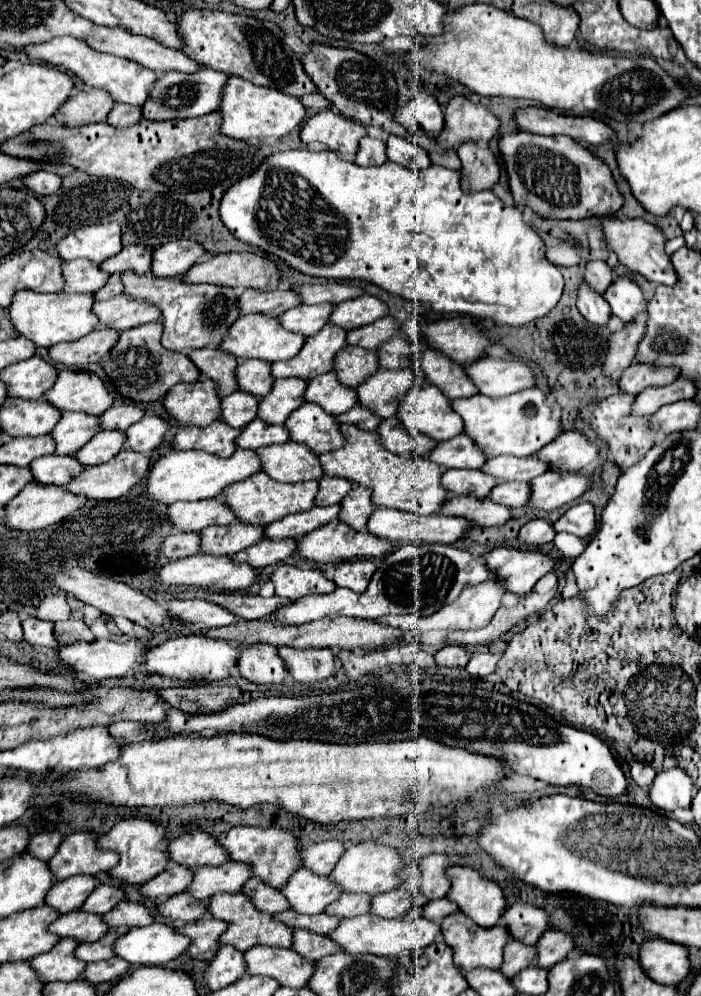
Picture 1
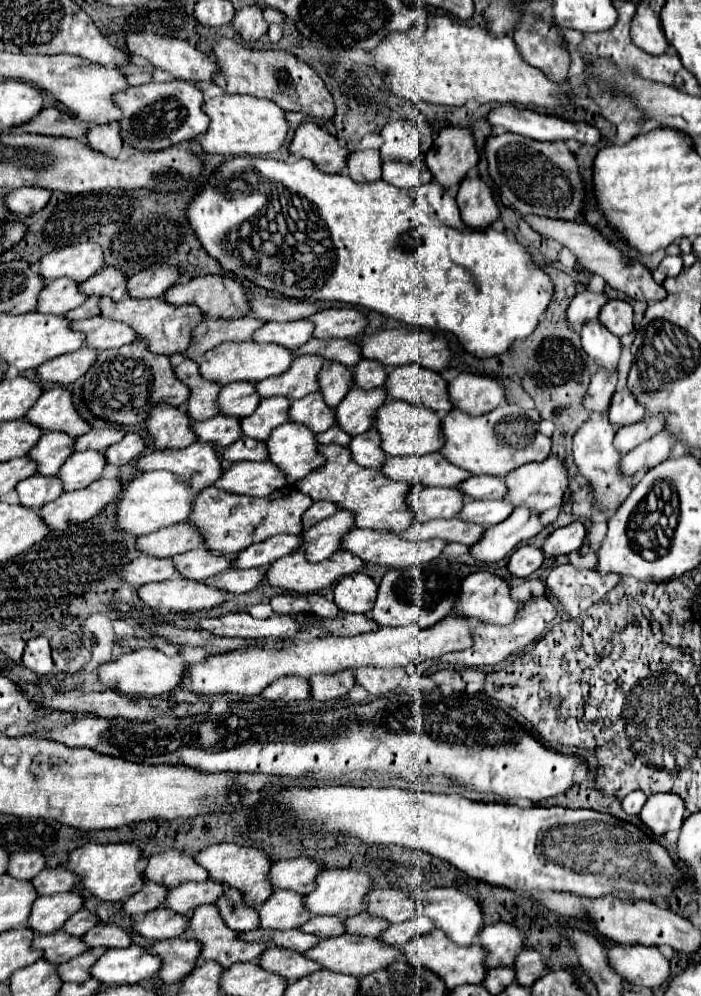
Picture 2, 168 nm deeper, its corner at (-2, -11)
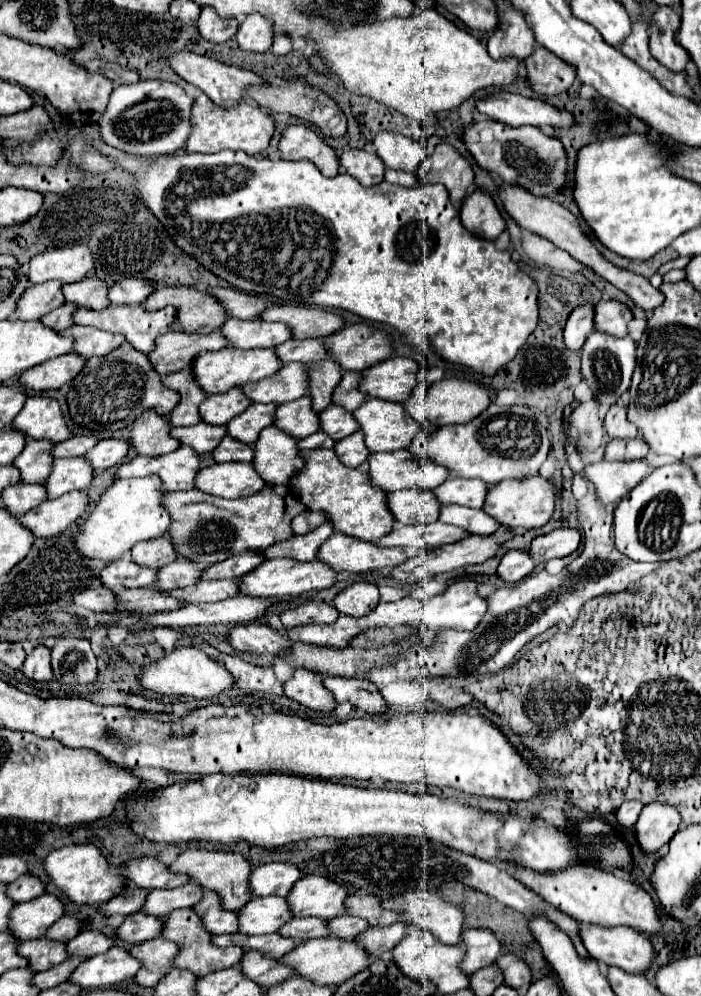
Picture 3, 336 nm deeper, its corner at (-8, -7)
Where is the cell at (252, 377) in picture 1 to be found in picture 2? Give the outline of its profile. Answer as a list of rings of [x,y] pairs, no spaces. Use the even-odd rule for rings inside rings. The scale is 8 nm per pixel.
[[[230,383],[218,395],[218,411],[228,417],[248,417],[258,407],[260,397],[254,383]]]

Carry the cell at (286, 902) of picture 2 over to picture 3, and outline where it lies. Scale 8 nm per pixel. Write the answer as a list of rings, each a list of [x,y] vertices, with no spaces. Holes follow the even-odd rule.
[[[280,895],[254,897],[238,911],[240,915],[240,933],[246,935],[262,935],[276,933],[284,923],[288,923],[294,915],[288,907],[288,899]]]

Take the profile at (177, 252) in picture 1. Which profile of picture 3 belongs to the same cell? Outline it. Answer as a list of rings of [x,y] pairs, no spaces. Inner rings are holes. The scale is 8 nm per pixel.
[[[126,277],[110,289],[108,297],[114,305],[144,305],[152,291],[154,291],[154,283],[150,279]]]

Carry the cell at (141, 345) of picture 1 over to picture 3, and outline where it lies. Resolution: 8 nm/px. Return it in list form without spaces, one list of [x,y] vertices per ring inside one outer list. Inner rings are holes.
[[[130,343],[120,345],[108,355],[90,357],[84,369],[72,379],[72,387],[68,391],[68,407],[74,423],[100,433],[124,429],[148,409],[168,415],[178,403],[180,395],[174,389],[162,385],[160,375],[148,357],[136,351]]]

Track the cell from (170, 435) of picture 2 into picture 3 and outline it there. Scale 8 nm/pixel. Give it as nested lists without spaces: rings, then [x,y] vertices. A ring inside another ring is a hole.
[[[156,411],[142,413],[130,427],[130,443],[140,455],[164,455],[176,451],[182,443],[170,435],[172,425]]]

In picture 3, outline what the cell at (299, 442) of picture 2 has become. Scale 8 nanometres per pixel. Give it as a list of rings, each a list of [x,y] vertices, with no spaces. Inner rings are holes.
[[[276,425],[260,433],[260,441],[256,441],[254,449],[256,457],[252,463],[270,485],[290,485],[292,477],[304,467],[296,437],[280,431]]]

